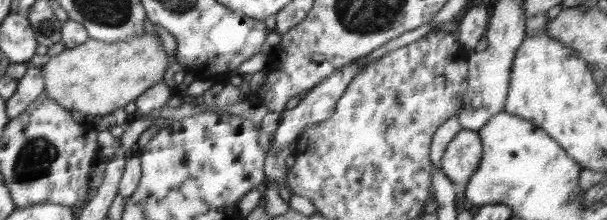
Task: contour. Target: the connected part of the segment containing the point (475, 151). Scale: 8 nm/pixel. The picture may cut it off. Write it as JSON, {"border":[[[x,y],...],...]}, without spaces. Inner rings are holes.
{"border":[[[463,129],[448,144],[442,156],[441,170],[458,188],[465,187],[480,166],[482,154],[483,147],[478,131]]]}

